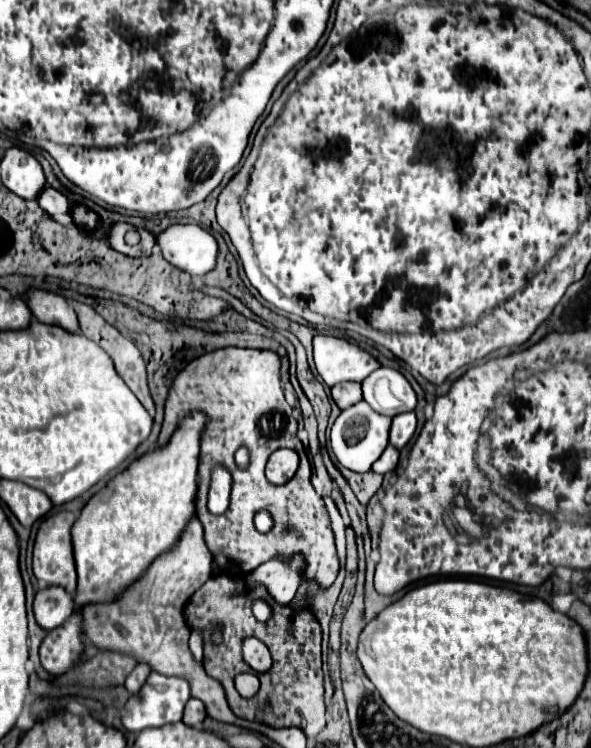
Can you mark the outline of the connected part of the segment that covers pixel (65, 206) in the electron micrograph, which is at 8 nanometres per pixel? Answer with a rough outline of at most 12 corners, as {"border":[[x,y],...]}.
{"border":[[54,188],[38,200],[48,214],[70,214],[70,202]]}

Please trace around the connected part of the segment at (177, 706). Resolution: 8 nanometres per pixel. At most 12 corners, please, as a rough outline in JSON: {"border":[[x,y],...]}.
{"border":[[150,672],[136,700],[126,702],[130,732],[180,722],[186,678]]}

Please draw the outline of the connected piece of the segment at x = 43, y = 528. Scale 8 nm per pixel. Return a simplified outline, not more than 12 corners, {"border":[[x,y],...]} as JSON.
{"border":[[76,516],[44,518],[34,542],[34,576],[76,594],[70,528]]}

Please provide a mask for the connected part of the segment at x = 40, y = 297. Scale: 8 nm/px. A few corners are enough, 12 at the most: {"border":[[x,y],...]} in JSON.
{"border":[[30,290],[38,322],[78,330],[76,312],[62,296]]}

